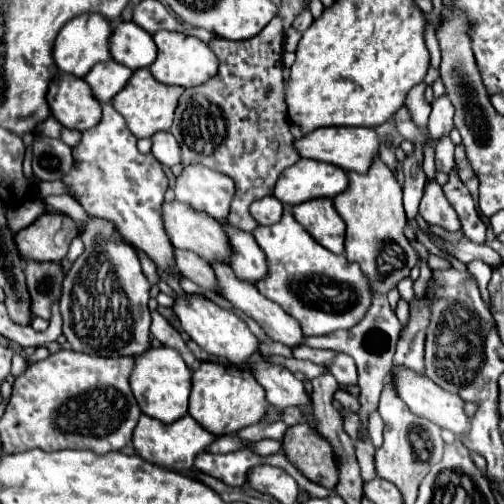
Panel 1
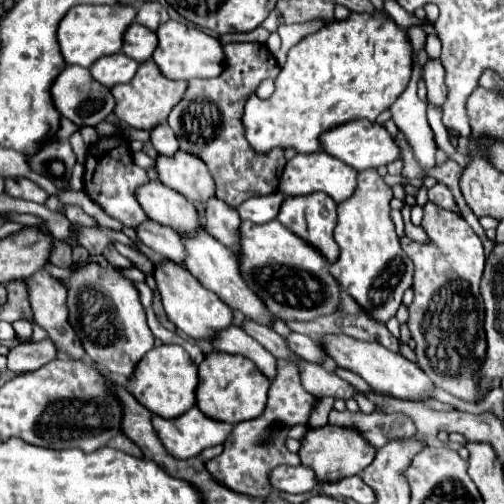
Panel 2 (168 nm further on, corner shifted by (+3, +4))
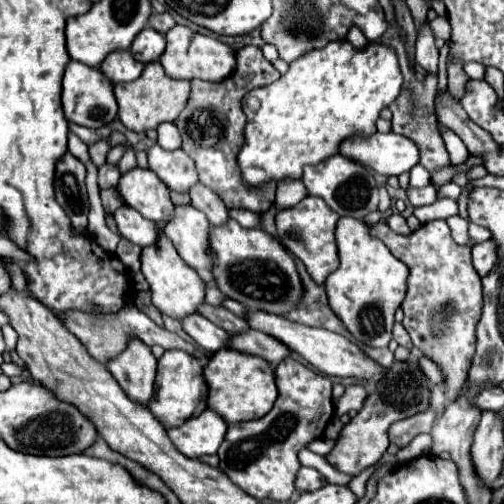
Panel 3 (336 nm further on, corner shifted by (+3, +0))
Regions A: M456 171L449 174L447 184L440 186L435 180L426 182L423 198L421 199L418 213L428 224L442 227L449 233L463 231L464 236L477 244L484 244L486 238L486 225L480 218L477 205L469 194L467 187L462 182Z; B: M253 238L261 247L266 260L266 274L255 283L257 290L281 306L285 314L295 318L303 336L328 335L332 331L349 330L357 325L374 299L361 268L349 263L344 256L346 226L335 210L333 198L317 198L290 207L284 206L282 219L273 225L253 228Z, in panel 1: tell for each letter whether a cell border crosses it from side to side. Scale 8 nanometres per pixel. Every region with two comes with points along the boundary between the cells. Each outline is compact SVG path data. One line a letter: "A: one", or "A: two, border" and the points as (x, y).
A: two, border (442, 186), (442, 192), (457, 215), (462, 229)
B: two, border (290, 207), (292, 216), (315, 240), (333, 253), (343, 254)

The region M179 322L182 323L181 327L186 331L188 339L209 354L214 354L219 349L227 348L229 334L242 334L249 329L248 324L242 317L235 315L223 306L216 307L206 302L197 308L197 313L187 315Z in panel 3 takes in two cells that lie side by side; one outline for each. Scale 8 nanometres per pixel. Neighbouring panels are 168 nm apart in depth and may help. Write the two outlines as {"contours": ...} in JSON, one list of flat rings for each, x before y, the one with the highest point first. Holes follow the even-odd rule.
{"contours":[[[204,302,197,308,197,314,206,317,218,327,224,328,224,331,229,334,242,334,249,329,242,317,235,315,223,306,216,307]],[[193,313,179,322,182,323,181,327,186,331,188,339,205,352,214,354,219,349,227,348,229,333,224,331,224,328,210,322,206,317]]]}

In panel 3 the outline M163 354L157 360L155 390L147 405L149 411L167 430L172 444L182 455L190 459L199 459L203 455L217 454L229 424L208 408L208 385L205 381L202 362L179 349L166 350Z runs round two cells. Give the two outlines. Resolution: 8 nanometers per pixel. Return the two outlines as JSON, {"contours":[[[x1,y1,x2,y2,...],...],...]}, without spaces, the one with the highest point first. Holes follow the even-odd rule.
{"contours":[[[179,349,166,350,157,360,154,393,148,409,164,429,180,427,187,419,203,413,208,408,208,385,205,381,204,366,196,357]],[[206,408,200,415,187,419,180,427,173,427,167,433,182,455,199,459,203,455,217,454,228,426,220,415]]]}

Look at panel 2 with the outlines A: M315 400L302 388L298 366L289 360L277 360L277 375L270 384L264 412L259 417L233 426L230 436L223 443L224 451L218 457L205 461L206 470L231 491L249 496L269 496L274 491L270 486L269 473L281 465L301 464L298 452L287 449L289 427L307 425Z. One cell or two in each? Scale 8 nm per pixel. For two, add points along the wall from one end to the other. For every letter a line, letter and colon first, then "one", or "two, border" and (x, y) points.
A: one

